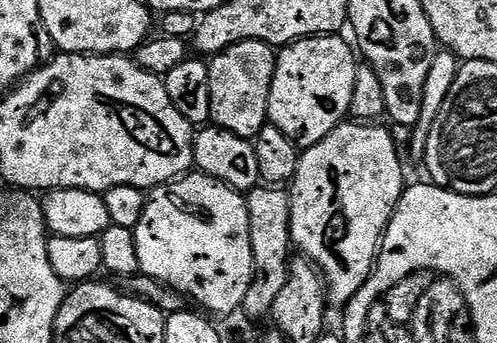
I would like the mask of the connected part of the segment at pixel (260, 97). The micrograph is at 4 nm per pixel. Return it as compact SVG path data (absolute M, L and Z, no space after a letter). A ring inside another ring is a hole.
M246 40L245 42L234 44L230 48L226 48L221 54L215 55L208 62L208 71L210 72L211 121L219 129L228 130L239 138L255 139L256 133L268 122L270 88L274 80L277 57L277 51L273 47L267 46L265 42Z

